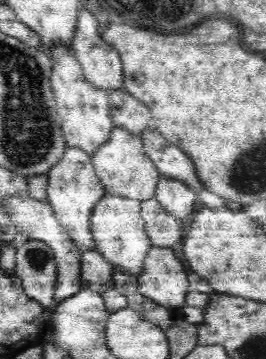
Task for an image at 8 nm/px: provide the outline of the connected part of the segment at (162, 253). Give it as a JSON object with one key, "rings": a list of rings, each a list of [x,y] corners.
{"rings":[[[152,246],[144,258],[143,272],[137,275],[138,290],[160,306],[184,307],[188,292],[188,272],[172,248]]]}

